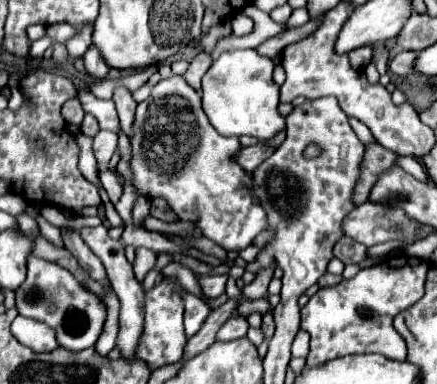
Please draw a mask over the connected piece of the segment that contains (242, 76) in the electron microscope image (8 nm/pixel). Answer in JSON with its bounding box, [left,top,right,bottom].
[202,50,284,142]

